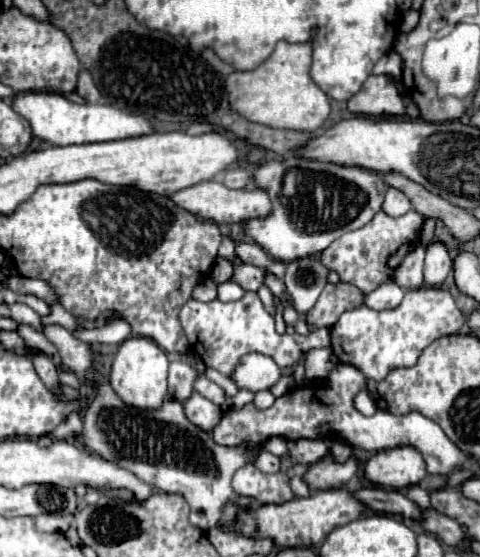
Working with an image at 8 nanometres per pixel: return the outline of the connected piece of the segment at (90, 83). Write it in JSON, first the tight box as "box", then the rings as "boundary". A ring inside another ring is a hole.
{"box":[76,70,100,102],"boundary":[[[82,70],[82,72],[80,72],[76,92],[78,92],[86,102],[98,102],[98,100],[100,100],[100,92],[98,92],[98,88],[94,86],[94,80],[92,80],[92,76],[90,76],[88,70]]]}

